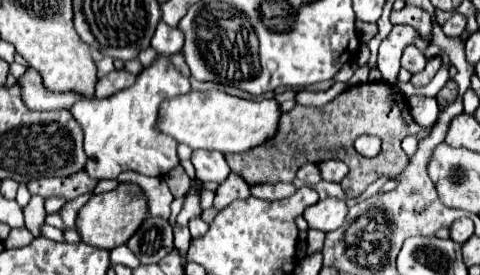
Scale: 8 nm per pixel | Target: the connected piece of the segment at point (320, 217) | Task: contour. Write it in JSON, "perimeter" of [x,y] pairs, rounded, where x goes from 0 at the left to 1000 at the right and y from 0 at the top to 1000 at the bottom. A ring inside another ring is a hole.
{"perimeter":[[[683,716],[683,724],[671,724],[658,745],[642,753],[633,767],[633,796],[642,804],[642,818],[650,833],[667,833],[667,840],[683,847],[683,840],[704,833],[717,811],[721,775],[725,775],[725,753],[713,724]]]}

